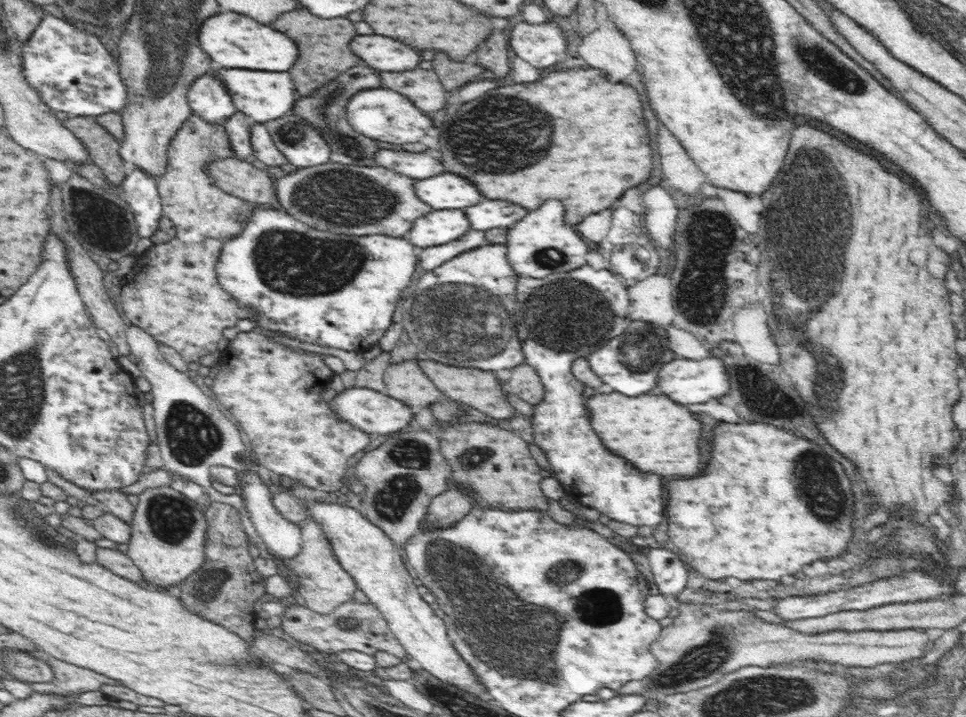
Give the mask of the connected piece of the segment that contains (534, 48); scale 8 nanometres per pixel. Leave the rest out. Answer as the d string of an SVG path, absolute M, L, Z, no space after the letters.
M554 21L544 24L520 22L511 31L509 48L512 48L519 58L536 68L548 68L554 64L562 64L568 54L568 41L564 30Z

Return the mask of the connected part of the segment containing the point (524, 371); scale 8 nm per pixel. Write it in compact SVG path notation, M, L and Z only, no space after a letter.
M528 364L512 368L506 386L508 393L518 396L530 405L536 406L544 399L545 390L540 375Z

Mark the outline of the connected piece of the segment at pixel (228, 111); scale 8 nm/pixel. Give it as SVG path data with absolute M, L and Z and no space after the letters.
M212 71L193 80L188 87L186 100L193 114L208 123L224 122L237 111L224 81L216 75L212 76Z

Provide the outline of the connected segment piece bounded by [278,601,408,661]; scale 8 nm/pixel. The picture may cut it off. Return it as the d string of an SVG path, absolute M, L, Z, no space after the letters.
M343 602L330 614L320 614L310 610L306 606L288 604L287 608L278 619L282 630L300 643L309 644L323 654L332 655L342 650L356 650L368 655L375 655L376 652L388 652L397 656L402 661L408 661L404 647L391 633L384 620L382 613L372 603L348 604Z

